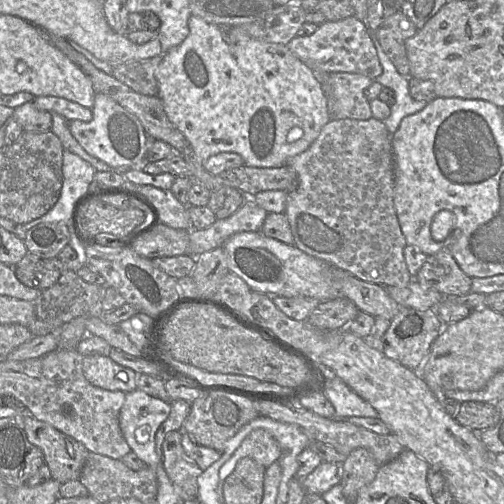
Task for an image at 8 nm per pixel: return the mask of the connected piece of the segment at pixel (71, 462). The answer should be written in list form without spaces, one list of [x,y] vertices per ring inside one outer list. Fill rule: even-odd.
[[[24,417],[24,431],[29,442],[43,452],[44,462],[50,470],[52,479],[63,484],[79,478],[90,453],[82,443],[35,417]]]

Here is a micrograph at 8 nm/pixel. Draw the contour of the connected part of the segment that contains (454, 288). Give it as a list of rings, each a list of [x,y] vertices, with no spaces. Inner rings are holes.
[[[444,250],[428,256],[414,280],[423,288],[436,290],[445,296],[462,296],[471,292],[472,279]]]

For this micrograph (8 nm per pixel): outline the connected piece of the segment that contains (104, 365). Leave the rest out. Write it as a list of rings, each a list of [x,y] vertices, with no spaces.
[[[109,356],[84,357],[82,370],[91,385],[103,390],[129,393],[137,389],[137,373],[117,364]]]

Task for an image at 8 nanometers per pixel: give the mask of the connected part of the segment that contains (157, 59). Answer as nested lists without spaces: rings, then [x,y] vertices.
[[[158,55],[149,59],[129,61],[113,66],[112,76],[137,93],[157,96],[159,87],[155,78],[155,70],[162,62],[163,56]]]

